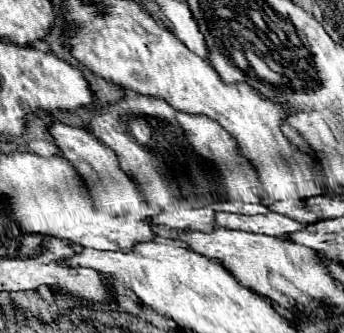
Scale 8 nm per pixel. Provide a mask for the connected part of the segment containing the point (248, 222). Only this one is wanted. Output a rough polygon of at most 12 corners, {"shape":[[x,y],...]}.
{"shape":[[217,212],[217,224],[287,238],[305,228],[277,212],[241,216]]}

